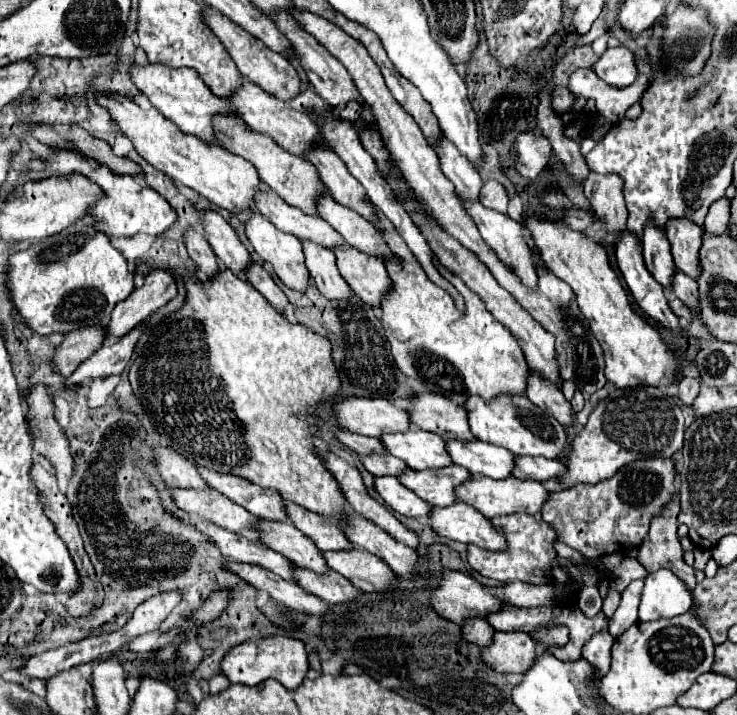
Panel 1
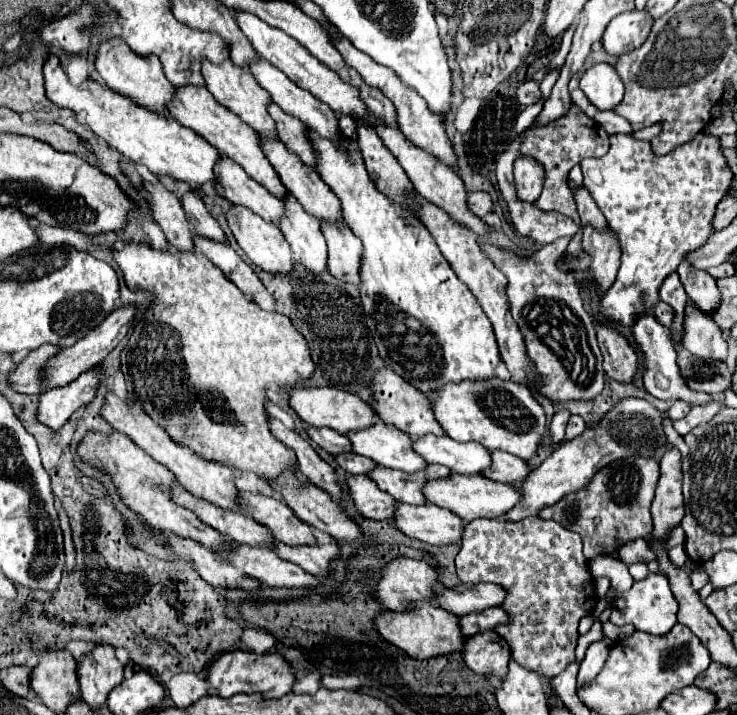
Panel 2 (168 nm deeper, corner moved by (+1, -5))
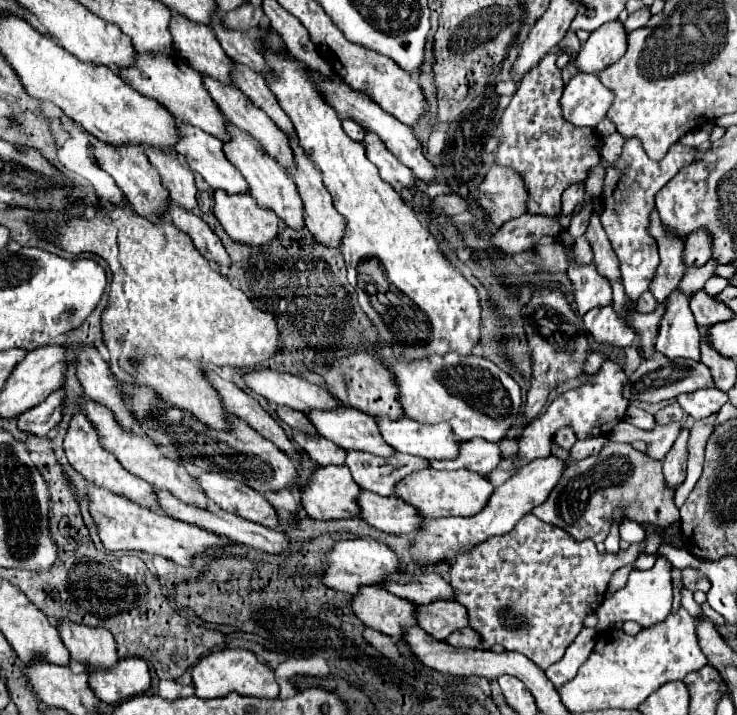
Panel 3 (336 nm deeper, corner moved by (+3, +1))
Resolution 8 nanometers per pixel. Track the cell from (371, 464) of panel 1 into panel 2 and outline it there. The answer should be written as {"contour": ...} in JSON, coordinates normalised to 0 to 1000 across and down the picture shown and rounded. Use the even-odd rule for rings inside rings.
{"contour":[[[486,634],[456,636],[456,645],[475,664],[499,664],[510,653],[510,648],[505,642],[497,642],[494,636],[486,636]]]}

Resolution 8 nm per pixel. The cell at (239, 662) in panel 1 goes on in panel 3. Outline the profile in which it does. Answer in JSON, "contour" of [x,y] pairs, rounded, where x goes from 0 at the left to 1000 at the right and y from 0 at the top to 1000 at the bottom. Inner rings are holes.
{"contour":[[[301,908],[301,910],[280,916],[261,936],[261,958],[263,958],[263,972],[271,978],[293,978],[309,969],[353,975],[353,978],[377,975],[377,958],[372,952],[372,938],[361,927],[350,924],[347,916],[334,908]]]}

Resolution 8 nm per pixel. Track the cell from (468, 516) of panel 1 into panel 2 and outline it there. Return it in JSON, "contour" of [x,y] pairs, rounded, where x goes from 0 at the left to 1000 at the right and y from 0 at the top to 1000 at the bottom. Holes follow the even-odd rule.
{"contour":[[[540,703],[537,740],[581,762],[613,762],[627,754],[630,731],[613,715],[578,703],[573,709]]]}

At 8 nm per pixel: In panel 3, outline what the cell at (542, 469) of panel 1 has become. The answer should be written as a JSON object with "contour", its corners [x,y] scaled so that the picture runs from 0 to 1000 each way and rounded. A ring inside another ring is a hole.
{"contour":[[[657,614],[630,617],[624,634],[611,645],[583,645],[586,656],[635,656],[649,664],[662,664],[678,648],[678,628],[673,620]]]}

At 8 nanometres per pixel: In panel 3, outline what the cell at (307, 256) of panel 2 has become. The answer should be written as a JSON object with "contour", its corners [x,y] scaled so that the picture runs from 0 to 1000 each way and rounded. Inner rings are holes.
{"contour":[[[307,172],[307,183],[309,183],[312,194],[304,197],[304,203],[301,203],[304,217],[312,222],[312,228],[336,253],[339,273],[347,278],[347,284],[369,292],[391,317],[396,317],[396,320],[412,320],[410,281],[407,281],[407,273],[402,270],[402,259],[391,248],[388,236],[377,225],[372,225],[369,220],[364,220],[364,214],[358,211],[358,206],[339,186],[328,186],[328,180],[320,180],[320,175],[315,175],[315,172]]]}

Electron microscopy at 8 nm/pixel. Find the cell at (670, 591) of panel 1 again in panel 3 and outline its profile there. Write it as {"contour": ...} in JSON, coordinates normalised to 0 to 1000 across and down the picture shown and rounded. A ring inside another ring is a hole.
{"contour":[[[896,776],[890,779],[890,787],[887,787],[885,796],[879,796],[879,799],[858,799],[855,807],[852,807],[852,815],[844,824],[839,824],[833,832],[822,835],[820,843],[809,852],[809,863],[811,863],[809,880],[820,883],[830,871],[839,871],[839,869],[863,869],[871,877],[882,877],[887,871],[901,869],[909,860],[909,852],[912,852],[909,799],[912,799],[909,785],[904,785]]]}

